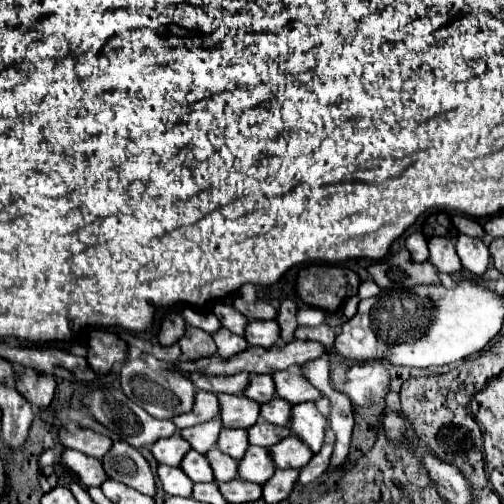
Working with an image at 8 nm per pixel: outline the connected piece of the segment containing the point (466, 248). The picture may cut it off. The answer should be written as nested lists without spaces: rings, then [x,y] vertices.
[[[459,235],[455,249],[457,249],[457,255],[459,255],[459,259],[467,271],[471,271],[473,275],[485,273],[489,249],[481,239],[469,237],[469,235]]]

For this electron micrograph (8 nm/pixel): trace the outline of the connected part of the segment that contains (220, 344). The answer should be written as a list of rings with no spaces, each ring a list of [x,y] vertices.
[[[221,327],[215,333],[211,333],[211,337],[213,337],[215,345],[217,345],[217,353],[221,357],[225,357],[225,359],[233,357],[233,355],[237,355],[237,353],[241,353],[241,351],[247,349],[247,341],[243,337],[239,337],[239,335],[233,335],[225,327]]]

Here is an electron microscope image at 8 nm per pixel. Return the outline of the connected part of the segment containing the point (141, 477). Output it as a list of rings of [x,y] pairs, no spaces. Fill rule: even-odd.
[[[113,441],[113,447],[101,459],[109,479],[133,487],[145,495],[155,495],[155,477],[145,457],[125,441]]]

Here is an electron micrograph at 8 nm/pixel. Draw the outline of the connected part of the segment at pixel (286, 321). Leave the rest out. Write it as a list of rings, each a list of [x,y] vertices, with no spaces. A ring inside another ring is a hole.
[[[285,299],[281,301],[281,307],[277,311],[277,325],[279,325],[279,331],[281,331],[281,339],[283,341],[293,341],[293,331],[297,329],[297,319],[295,319],[295,313],[297,313],[297,305],[295,301],[291,299]]]

